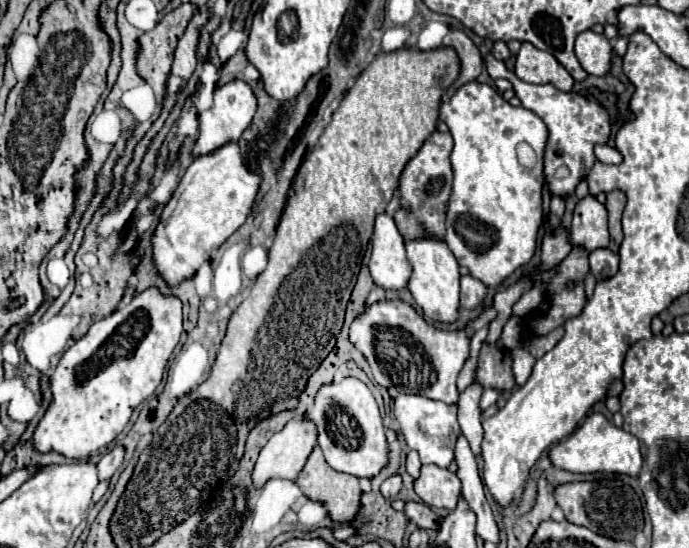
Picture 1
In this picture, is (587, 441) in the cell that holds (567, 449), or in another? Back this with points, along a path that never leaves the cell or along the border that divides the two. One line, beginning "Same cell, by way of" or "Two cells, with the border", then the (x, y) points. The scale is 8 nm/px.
Same cell, by way of (574, 446)

